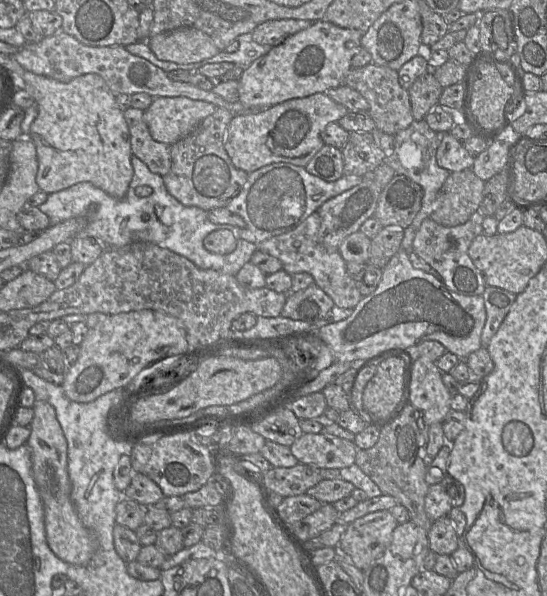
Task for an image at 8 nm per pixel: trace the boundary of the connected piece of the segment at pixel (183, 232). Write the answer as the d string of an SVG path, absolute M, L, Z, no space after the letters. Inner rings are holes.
M133 153L131 165L133 178L122 199L110 196L89 182L81 182L48 194L46 201L38 208L49 217L50 226L72 218L84 218L85 227L77 233L76 237L95 239L105 249L120 248L133 241L148 241L187 258L200 269L212 269L232 276L236 276L243 265L250 262L252 254L256 251L256 245L240 239L239 228L227 224L214 224L208 219L207 211L181 204L169 194L162 176L152 173ZM139 186L150 187L152 193L147 197L137 197L135 189ZM216 230L229 230L235 235L238 241L233 252L218 255L205 249L204 238Z

